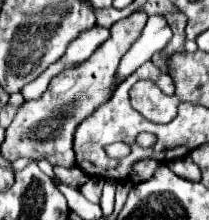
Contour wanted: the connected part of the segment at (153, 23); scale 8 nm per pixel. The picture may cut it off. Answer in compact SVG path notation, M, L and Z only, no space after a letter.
M150 16L142 36L136 40L136 44L124 54L118 72L116 72L116 84L126 80L132 72L136 72L144 62L148 62L156 52L160 52L170 40L170 28L162 16Z

